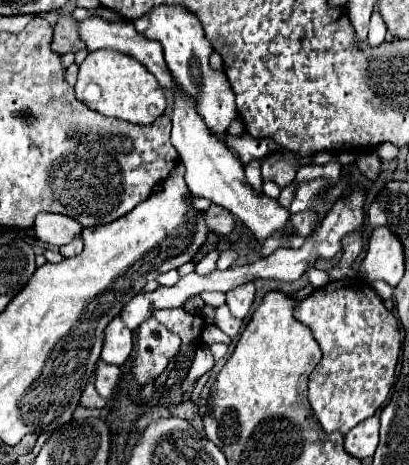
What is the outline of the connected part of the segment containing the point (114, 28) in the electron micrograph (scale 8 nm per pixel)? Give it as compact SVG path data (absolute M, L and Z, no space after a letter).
M88 17L84 21L78 21L78 35L86 43L88 51L96 51L96 49L116 49L116 51L122 51L122 53L128 53L128 55L140 59L140 63L144 67L148 67L148 71L154 73L154 77L158 79L158 83L162 87L166 87L168 91L172 91L172 77L168 77L168 69L164 69L164 53L160 49L160 43L148 41L146 37L140 37L130 21L108 23L104 19L100 19L100 17Z

